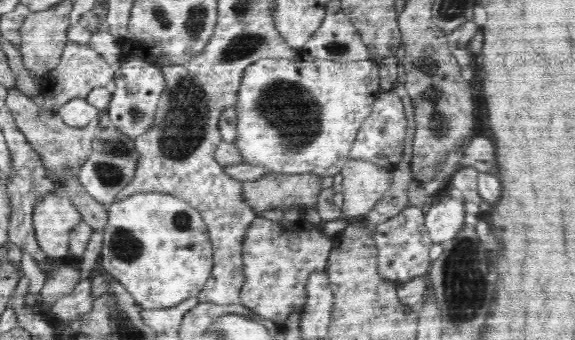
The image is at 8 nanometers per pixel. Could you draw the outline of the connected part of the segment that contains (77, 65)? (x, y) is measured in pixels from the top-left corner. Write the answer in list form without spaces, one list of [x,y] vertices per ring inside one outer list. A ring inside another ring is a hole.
[[[69,41],[60,57],[60,63],[52,71],[48,71],[42,79],[40,92],[48,109],[58,112],[58,109],[64,103],[68,103],[70,99],[85,99],[94,87],[105,86],[114,77],[114,74],[115,70],[111,65],[89,44]]]

